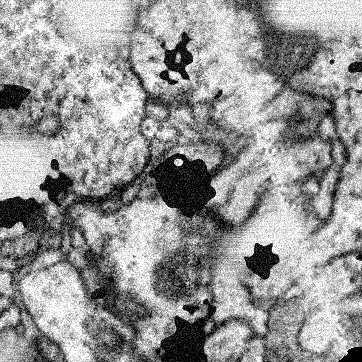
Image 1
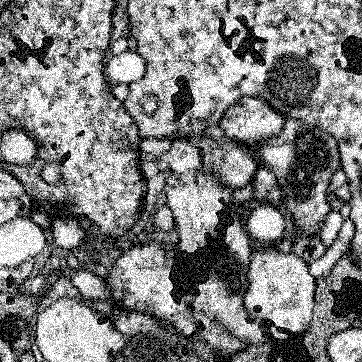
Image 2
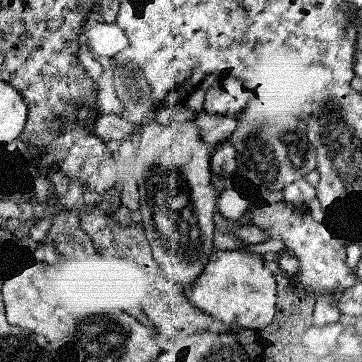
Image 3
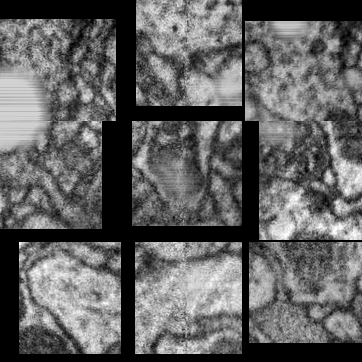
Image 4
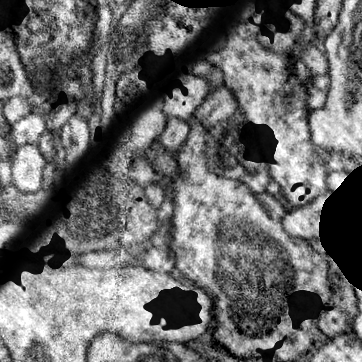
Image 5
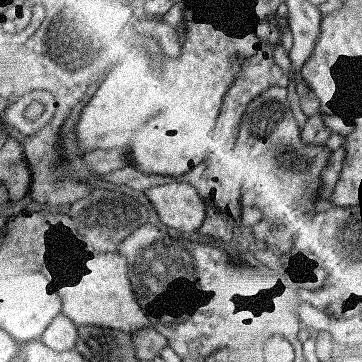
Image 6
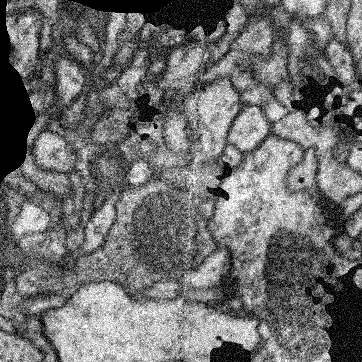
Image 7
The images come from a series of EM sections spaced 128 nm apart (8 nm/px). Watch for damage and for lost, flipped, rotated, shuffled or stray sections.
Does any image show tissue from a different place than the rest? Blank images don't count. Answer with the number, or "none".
6

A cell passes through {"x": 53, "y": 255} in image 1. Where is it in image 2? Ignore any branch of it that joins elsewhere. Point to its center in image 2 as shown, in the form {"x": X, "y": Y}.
{"x": 64, "y": 288}

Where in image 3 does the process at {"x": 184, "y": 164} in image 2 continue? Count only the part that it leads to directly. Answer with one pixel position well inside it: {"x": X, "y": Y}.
{"x": 111, "y": 128}

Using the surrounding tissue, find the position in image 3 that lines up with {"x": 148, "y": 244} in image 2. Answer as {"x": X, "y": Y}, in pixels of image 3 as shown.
{"x": 116, "y": 218}

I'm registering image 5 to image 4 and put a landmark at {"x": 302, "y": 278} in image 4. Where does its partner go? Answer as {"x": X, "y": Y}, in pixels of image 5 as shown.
{"x": 250, "y": 315}

